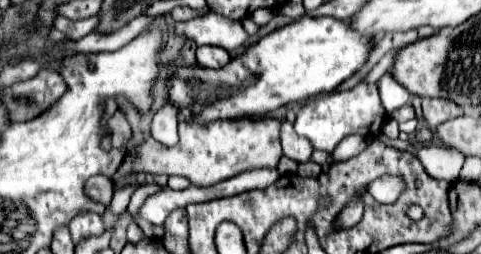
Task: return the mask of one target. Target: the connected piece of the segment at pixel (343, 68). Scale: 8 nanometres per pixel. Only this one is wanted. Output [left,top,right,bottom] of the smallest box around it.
[165,16,371,122]

